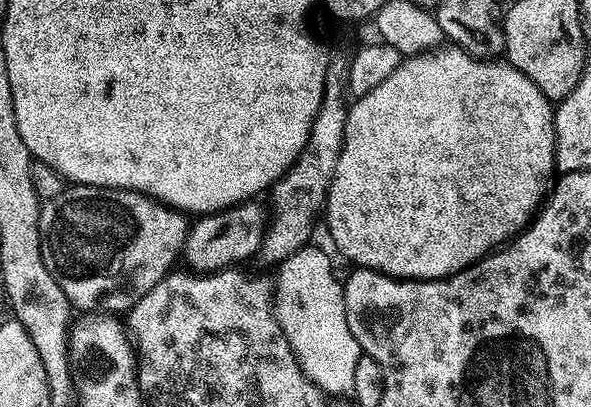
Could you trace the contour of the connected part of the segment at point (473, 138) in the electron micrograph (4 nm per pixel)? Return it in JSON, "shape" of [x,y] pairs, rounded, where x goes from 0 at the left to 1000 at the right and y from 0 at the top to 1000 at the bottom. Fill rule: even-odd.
{"shape":[[[743,115],[723,133],[707,133],[704,140],[684,143],[673,170],[665,174],[648,204],[643,204],[641,214],[635,214],[621,233],[602,241],[589,260],[589,278],[584,285],[585,327],[580,332],[579,369],[574,373],[574,391],[567,408],[565,437],[560,440],[555,484],[552,484],[547,501],[547,531],[550,528],[550,543],[557,550],[557,582],[563,590],[565,607],[587,639],[599,641],[596,646],[599,654],[613,661],[633,661],[643,671],[653,671],[657,681],[675,681],[702,690],[741,690],[746,681],[760,681],[766,671],[783,666],[792,651],[800,651],[805,641],[814,639],[814,634],[826,631],[829,622],[836,619],[838,607],[853,604],[856,597],[866,592],[902,541],[912,506],[926,482],[926,457],[932,445],[929,423],[934,428],[939,415],[936,403],[936,373],[939,371],[939,312],[936,310],[937,260],[922,241],[919,224],[912,224],[912,214],[905,214],[905,204],[898,204],[898,194],[892,194],[892,184],[880,179],[871,162],[853,155],[844,145],[807,147],[797,133],[790,133],[785,123],[772,115],[753,118]]]}

